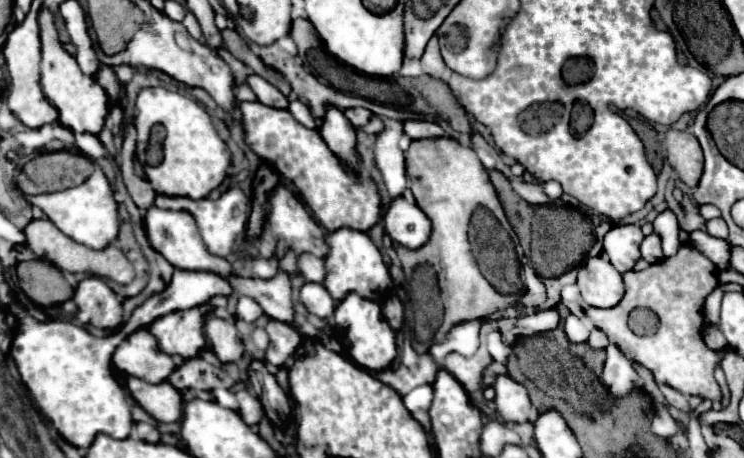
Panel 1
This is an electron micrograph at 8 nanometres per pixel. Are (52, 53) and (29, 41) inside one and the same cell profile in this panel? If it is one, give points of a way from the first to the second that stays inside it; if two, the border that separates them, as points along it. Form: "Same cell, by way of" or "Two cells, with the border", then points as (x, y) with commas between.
Two cells, with the border (39, 9), (37, 21), (39, 22), (40, 42), (42, 42), (40, 84), (42, 90), (44, 90), (45, 97), (59, 112), (58, 121)

